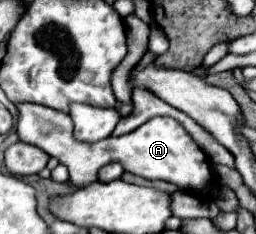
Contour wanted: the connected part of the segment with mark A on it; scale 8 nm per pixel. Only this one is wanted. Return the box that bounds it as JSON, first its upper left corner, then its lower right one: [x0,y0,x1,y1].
[16,104,214,196]

